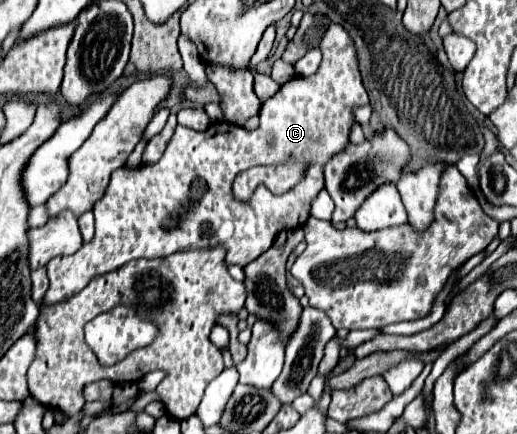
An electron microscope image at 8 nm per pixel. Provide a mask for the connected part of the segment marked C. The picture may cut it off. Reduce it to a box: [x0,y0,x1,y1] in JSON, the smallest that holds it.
[44,23,368,305]

